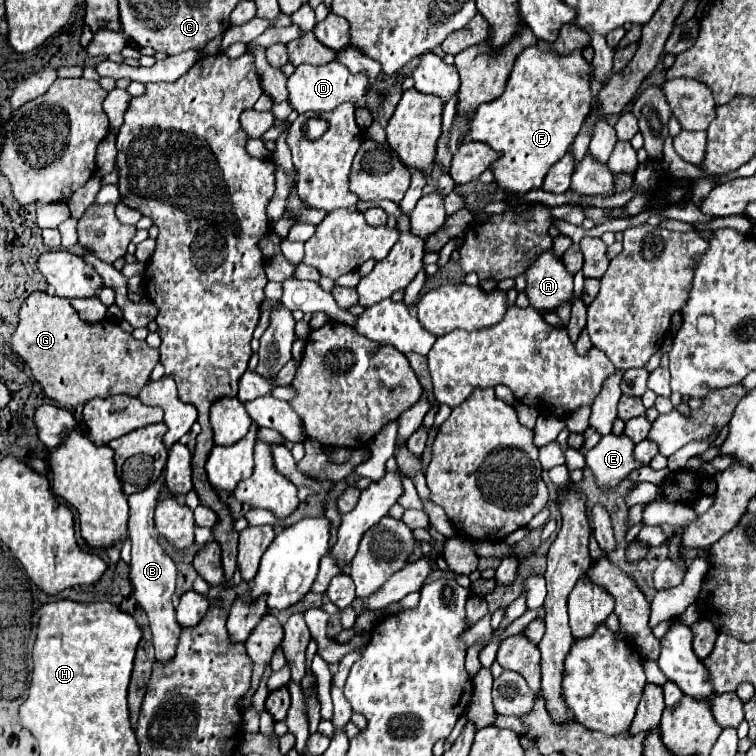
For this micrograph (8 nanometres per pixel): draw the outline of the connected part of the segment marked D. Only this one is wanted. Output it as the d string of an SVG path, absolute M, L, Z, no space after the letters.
M332 61L328 65L300 65L288 77L288 101L290 101L292 109L296 109L298 113L306 113L306 111L322 113L322 111L332 111L346 101L360 105L366 95L366 87L368 87L366 73L352 75L338 61Z

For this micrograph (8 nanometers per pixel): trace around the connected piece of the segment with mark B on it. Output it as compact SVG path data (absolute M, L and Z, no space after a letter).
M164 473L148 485L148 489L142 489L136 495L128 497L130 503L130 521L128 521L128 537L132 541L132 565L130 565L130 577L136 587L136 601L146 611L150 619L150 629L154 637L154 649L156 649L156 661L168 663L172 661L178 645L180 625L176 621L176 611L172 605L172 593L176 585L176 565L170 559L170 555L162 549L158 541L158 533L154 529L154 509L158 503L158 493L164 485Z

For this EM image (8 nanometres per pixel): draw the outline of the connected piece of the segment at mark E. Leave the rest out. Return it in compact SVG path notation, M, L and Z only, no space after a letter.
M604 435L596 447L584 453L586 465L596 477L596 485L602 491L610 491L620 485L642 463L634 459L634 443L626 435Z

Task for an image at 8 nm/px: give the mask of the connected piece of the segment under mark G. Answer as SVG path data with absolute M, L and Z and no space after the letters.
M40 291L32 293L20 309L20 323L12 337L12 349L28 363L32 377L42 385L46 397L54 399L64 407L74 407L94 397L112 397L120 393L138 395L140 389L148 383L148 377L160 359L158 349L150 347L146 341L134 339L130 333L122 331L120 325L114 325L108 319L96 325L88 325L76 315L68 299L52 297Z

